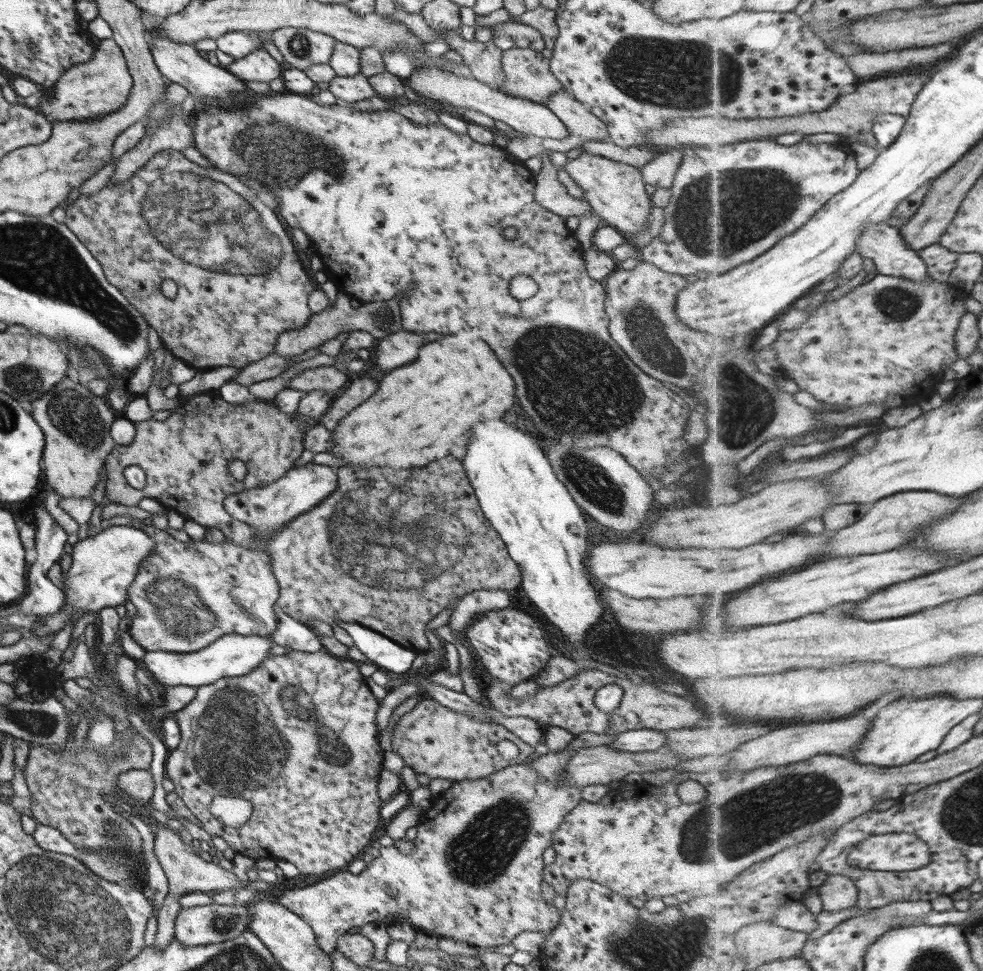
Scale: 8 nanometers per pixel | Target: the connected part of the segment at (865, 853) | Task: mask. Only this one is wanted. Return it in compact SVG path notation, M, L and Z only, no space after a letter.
M890 832L890 834L874 834L865 837L864 844L851 846L848 863L864 869L879 869L880 872L916 872L932 864L931 846L920 836L912 832Z

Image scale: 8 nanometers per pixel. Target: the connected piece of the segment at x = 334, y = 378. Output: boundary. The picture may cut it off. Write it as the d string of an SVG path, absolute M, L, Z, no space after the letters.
M332 365L319 366L299 372L287 384L287 388L301 390L304 394L312 390L321 390L334 398L334 393L346 384L346 380L348 380L348 374L338 370L338 368Z

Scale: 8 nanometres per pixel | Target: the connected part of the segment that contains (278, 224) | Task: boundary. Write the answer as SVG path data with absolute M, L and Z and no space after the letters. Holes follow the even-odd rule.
M161 150L157 152L146 166L143 166L130 181L126 183L108 183L98 194L79 196L71 205L65 208L64 224L84 244L95 259L101 264L103 273L110 284L113 284L132 303L132 307L144 315L149 326L157 331L166 350L174 357L185 361L197 370L218 366L234 366L244 368L250 363L266 358L274 352L278 337L287 330L302 328L313 316L308 308L311 292L315 289L312 280L304 271L298 255L297 246L290 237L290 231L276 212L274 205L251 189L238 176L222 172L218 169L206 169L190 161L178 150ZM162 280L174 280L178 287L174 299L167 298L159 290Z

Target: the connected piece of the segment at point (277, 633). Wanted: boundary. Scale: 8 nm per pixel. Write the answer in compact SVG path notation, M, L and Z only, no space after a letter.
M277 604L275 611L278 628L271 634L275 644L286 646L290 651L314 653L324 650L319 635L315 630L288 616Z

